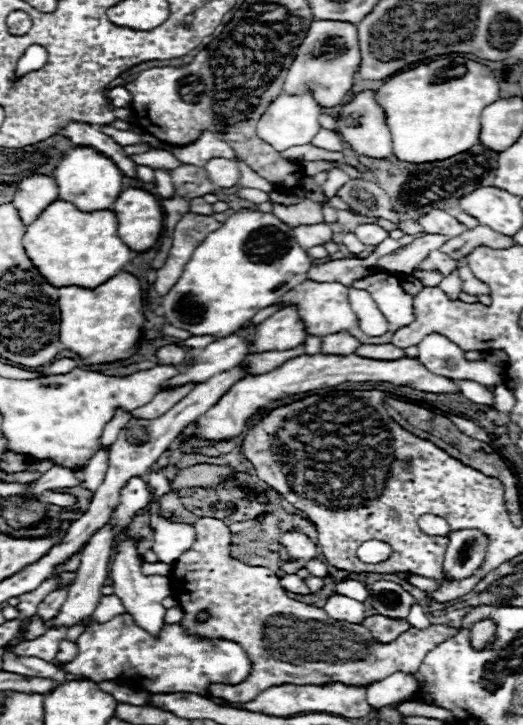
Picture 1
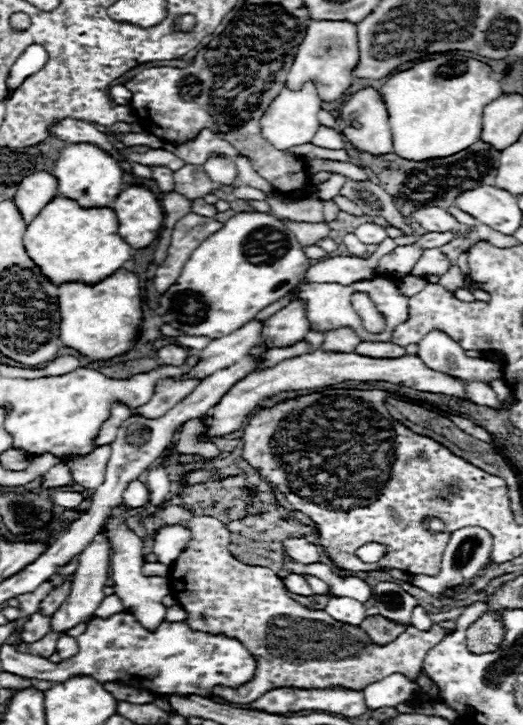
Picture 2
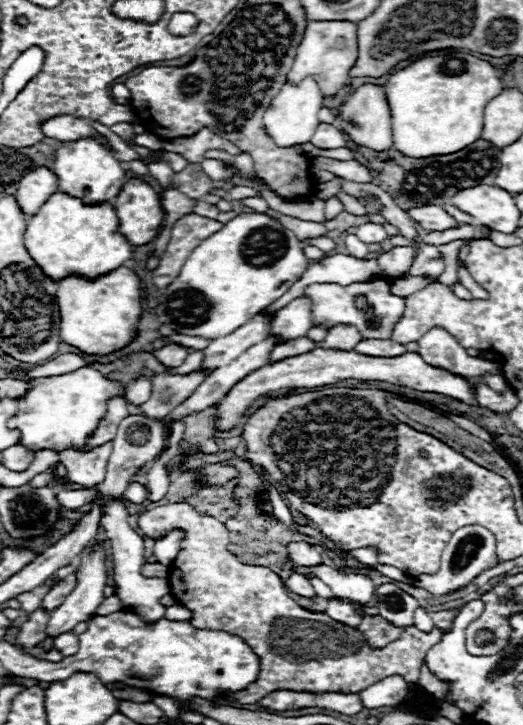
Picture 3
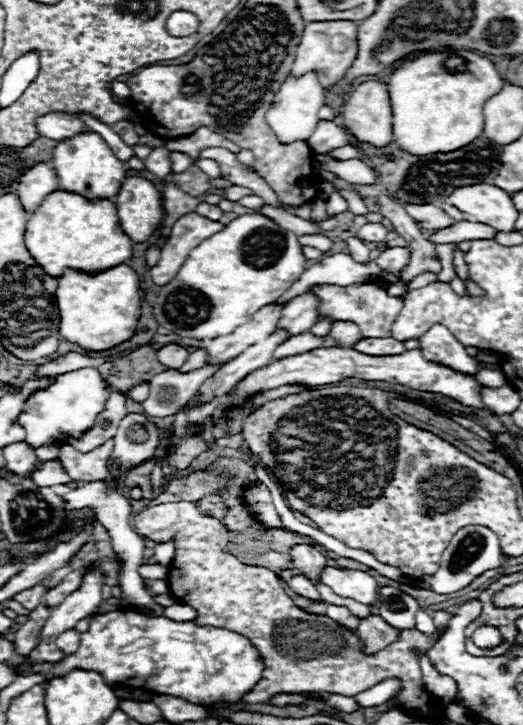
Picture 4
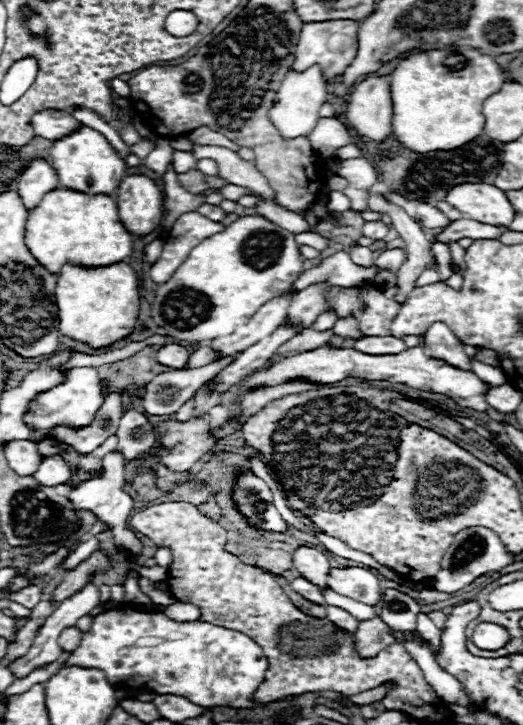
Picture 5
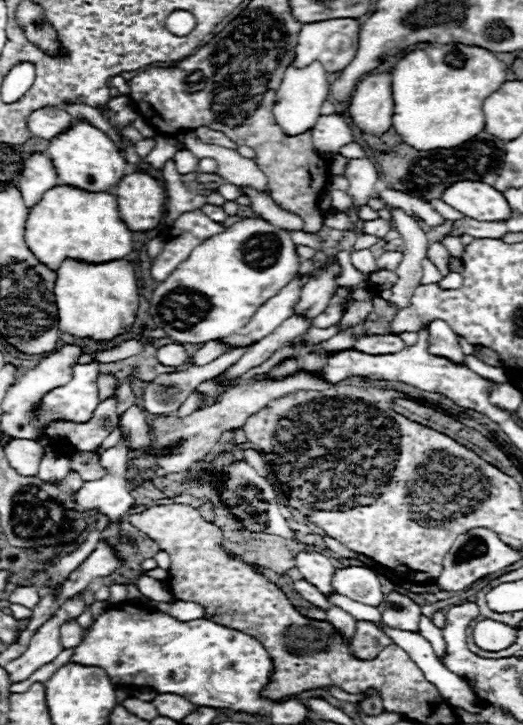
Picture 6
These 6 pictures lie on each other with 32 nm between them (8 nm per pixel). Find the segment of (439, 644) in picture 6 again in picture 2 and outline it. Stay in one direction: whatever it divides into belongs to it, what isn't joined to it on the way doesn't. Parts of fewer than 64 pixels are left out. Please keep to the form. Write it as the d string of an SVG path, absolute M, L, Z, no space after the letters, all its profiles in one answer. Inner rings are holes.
M416 606L414 612L412 612L412 618L410 618L410 624L416 626L416 628L420 628L420 630L426 630L426 628L432 626L432 620L430 620L428 612L422 606Z

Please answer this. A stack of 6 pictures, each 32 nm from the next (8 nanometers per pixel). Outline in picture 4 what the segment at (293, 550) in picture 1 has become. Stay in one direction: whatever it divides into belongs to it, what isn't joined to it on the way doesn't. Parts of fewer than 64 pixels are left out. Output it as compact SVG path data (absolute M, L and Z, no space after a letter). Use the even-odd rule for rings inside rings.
M294 544L290 548L292 564L302 574L306 574L310 580L320 580L320 568L326 566L326 558L310 544Z

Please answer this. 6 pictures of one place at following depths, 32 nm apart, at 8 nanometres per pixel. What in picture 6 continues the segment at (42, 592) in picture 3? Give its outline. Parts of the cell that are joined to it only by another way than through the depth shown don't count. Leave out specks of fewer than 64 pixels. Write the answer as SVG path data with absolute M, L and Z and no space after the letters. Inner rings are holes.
M30 586L28 590L22 590L18 588L16 592L12 592L12 598L8 598L12 604L22 604L26 608L34 608L38 602L40 602L40 596L38 596L38 590L34 586Z

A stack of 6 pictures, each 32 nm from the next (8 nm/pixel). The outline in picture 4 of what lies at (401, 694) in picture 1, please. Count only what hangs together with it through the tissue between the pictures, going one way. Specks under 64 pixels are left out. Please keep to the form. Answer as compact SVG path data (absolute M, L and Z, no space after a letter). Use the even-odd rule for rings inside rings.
M386 678L382 682L378 682L376 686L360 692L356 696L356 700L362 708L382 706L382 704L388 704L388 700L392 700L400 690L402 690L402 680L400 678Z

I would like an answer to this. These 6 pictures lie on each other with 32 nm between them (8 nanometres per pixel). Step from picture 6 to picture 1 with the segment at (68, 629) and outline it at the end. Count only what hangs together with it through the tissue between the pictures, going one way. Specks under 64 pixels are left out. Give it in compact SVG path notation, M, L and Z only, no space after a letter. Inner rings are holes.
M62 640L62 646L60 646L60 652L58 652L56 660L58 660L60 664L66 664L66 662L74 660L76 652L78 652L78 646L76 646L76 644L72 644L72 642L68 642L68 640Z

